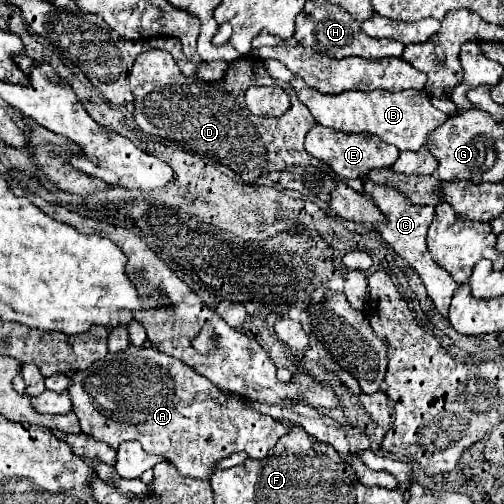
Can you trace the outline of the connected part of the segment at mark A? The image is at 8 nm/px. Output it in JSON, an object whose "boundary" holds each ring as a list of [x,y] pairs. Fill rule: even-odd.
{"boundary":[[[131,344],[127,350],[123,350],[123,352],[119,352],[119,354],[111,354],[111,352],[109,352],[103,360],[97,360],[89,370],[73,372],[71,378],[73,378],[73,382],[71,382],[71,386],[69,386],[69,396],[71,396],[71,400],[73,400],[73,412],[77,414],[77,418],[79,418],[79,422],[81,422],[81,432],[83,432],[83,434],[93,436],[93,438],[99,440],[99,442],[105,442],[105,444],[109,444],[111,448],[117,448],[117,446],[119,446],[121,442],[125,442],[125,440],[137,440],[137,442],[141,442],[141,446],[143,446],[145,452],[167,456],[167,460],[179,470],[179,474],[181,474],[181,476],[189,476],[189,478],[209,480],[211,474],[215,472],[215,466],[217,466],[221,460],[225,460],[227,456],[235,454],[235,452],[247,452],[249,458],[263,458],[263,456],[267,454],[267,450],[277,444],[277,440],[279,440],[281,436],[285,436],[287,432],[291,432],[291,426],[281,424],[281,422],[277,422],[275,418],[271,418],[271,416],[267,416],[267,414],[261,414],[261,412],[257,412],[257,410],[251,410],[251,406],[245,404],[245,398],[243,398],[241,394],[233,394],[233,392],[219,390],[215,384],[211,384],[211,380],[199,376],[199,374],[197,374],[195,370],[191,370],[187,364],[183,364],[181,360],[177,360],[177,358],[173,358],[173,356],[169,356],[169,354],[159,352],[159,350],[153,348],[153,346],[135,346],[135,344]]]}

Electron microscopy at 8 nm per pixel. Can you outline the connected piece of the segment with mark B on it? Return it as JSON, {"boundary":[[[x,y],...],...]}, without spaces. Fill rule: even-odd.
{"boundary":[[[303,86],[301,102],[311,110],[315,120],[323,126],[329,126],[339,132],[369,132],[379,136],[383,142],[397,146],[399,150],[419,150],[427,136],[437,130],[449,116],[439,112],[431,102],[427,92],[415,92],[415,90],[403,90],[403,92],[341,92],[341,94],[319,94],[315,88]]]}

